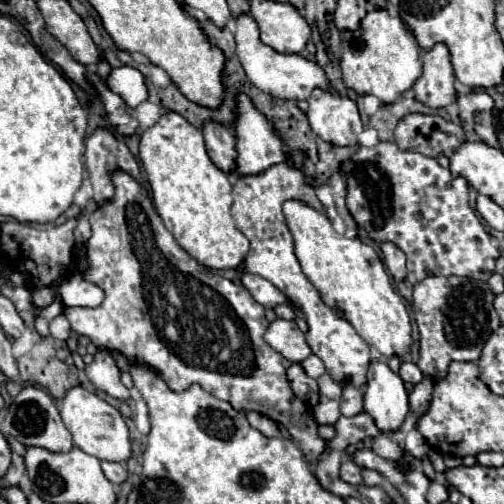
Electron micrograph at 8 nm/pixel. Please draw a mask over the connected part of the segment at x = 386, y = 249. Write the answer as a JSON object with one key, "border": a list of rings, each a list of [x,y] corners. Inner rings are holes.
{"border":[[[391,242],[381,244],[383,256],[385,256],[385,264],[391,272],[391,276],[395,278],[395,282],[403,282],[407,276],[407,268],[405,268],[405,254]]]}

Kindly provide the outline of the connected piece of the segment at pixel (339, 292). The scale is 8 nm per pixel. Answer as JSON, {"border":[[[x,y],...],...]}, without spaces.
{"border":[[[287,200],[283,204],[283,214],[287,218],[287,226],[289,226],[289,230],[293,234],[293,240],[295,240],[295,256],[301,262],[301,268],[303,268],[305,276],[321,292],[323,302],[329,304],[329,306],[333,306],[333,308],[339,308],[343,312],[343,316],[353,324],[353,328],[357,330],[357,334],[369,346],[377,348],[381,356],[389,358],[389,356],[397,354],[403,360],[405,354],[411,348],[409,314],[407,314],[407,308],[405,308],[401,296],[393,290],[393,284],[389,282],[389,276],[387,276],[387,272],[383,268],[383,262],[377,256],[377,252],[373,250],[373,246],[361,242],[359,238],[347,238],[347,236],[337,234],[333,230],[333,226],[331,226],[329,218],[323,212],[311,208],[309,204],[305,204],[301,200]]]}

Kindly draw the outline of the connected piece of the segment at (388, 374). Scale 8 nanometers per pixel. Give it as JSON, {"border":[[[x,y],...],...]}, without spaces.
{"border":[[[373,360],[369,366],[365,412],[375,418],[383,432],[397,430],[409,412],[403,380],[387,366],[387,362]]]}

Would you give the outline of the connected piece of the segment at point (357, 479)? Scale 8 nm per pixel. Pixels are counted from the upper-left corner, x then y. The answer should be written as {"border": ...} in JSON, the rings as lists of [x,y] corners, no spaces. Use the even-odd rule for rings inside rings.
{"border":[[[347,458],[347,462],[341,464],[341,478],[349,484],[363,484],[361,468],[357,464],[353,464],[349,458]]]}

